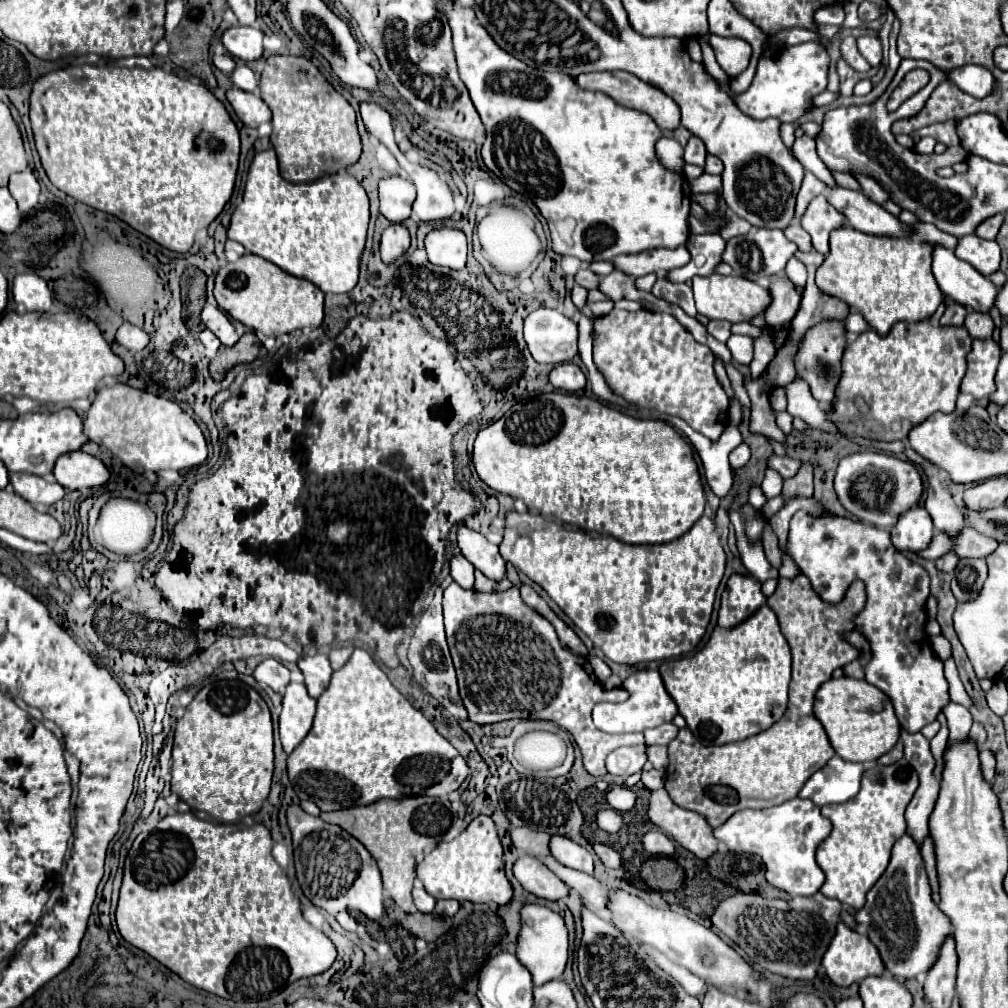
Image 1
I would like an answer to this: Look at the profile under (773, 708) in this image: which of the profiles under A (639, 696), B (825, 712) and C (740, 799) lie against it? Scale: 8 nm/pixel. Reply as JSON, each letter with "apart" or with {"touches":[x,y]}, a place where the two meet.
{"A":{"touches":[668,691]},"B":"apart","C":{"touches":[787,698]}}

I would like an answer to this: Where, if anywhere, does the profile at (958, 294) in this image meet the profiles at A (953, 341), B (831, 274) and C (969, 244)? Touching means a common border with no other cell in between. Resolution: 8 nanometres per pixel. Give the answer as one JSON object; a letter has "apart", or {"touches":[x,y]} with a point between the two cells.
{"A":"apart","B":{"touches":[932,269]},"C":{"touches":[970,264]}}

